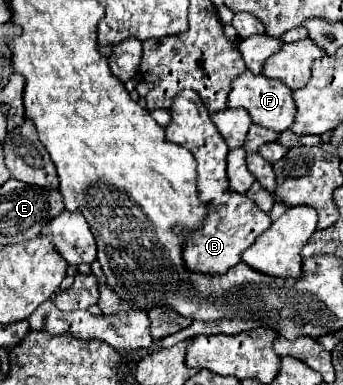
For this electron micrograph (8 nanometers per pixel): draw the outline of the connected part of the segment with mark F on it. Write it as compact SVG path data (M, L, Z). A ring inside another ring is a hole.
M248 69L234 79L232 89L230 89L230 97L228 97L228 107L246 109L256 125L268 127L268 129L278 131L278 133L286 131L294 123L294 115L296 115L296 105L294 105L294 99L292 99L292 91L282 81L262 79L262 75L254 75Z

